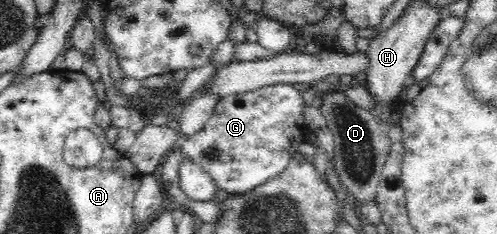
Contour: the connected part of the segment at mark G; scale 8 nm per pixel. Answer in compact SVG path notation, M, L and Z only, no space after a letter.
M273 84L259 89L234 93L218 99L211 119L204 128L182 143L179 150L212 178L223 194L243 194L275 177L289 165L290 157L298 152L309 131L303 119L303 100L293 84Z

